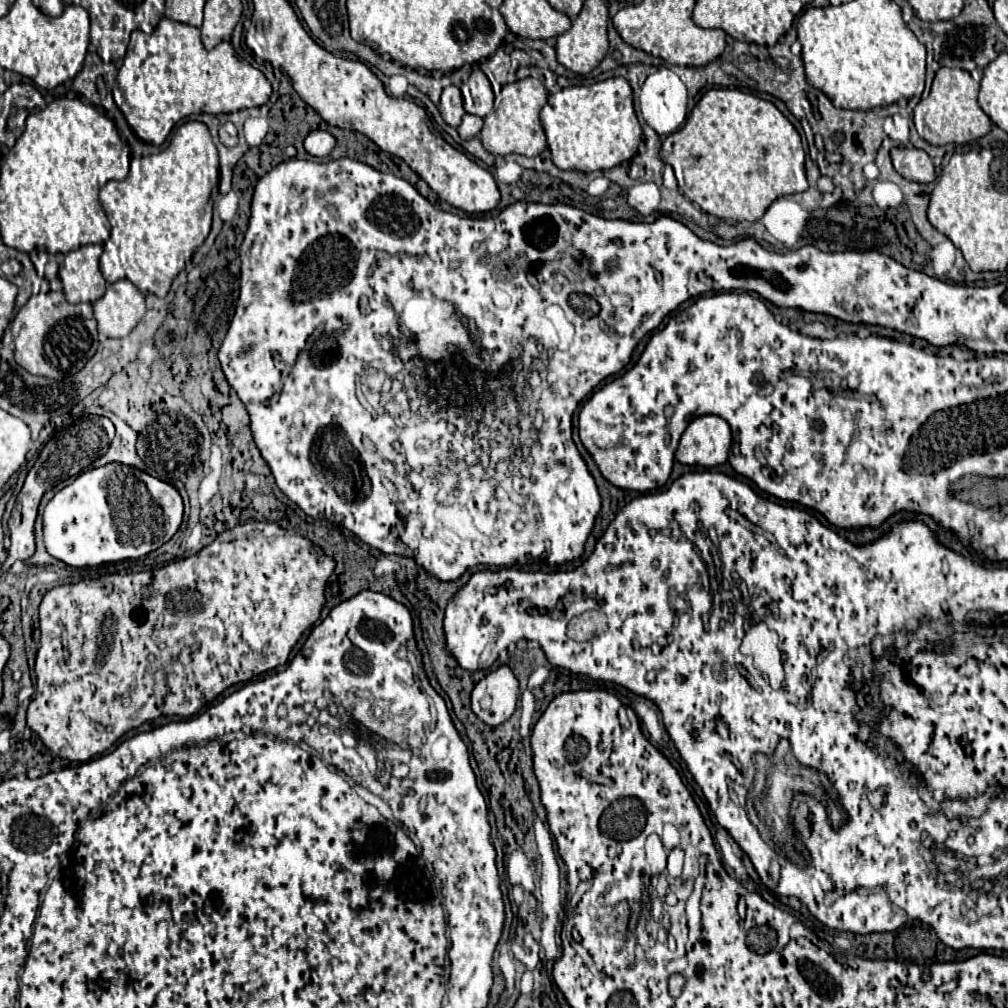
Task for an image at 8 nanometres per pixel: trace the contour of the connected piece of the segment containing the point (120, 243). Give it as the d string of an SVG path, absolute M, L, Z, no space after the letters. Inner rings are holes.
M183 123L169 147L157 155L132 158L129 175L123 181L109 181L101 187L99 201L111 223L111 237L103 245L99 259L100 271L108 284L129 279L141 293L165 297L173 279L191 263L193 253L203 245L211 229L211 191L219 185L219 153L205 123Z

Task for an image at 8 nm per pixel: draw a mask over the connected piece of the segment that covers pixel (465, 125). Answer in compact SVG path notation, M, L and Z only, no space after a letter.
M465 113L461 125L457 127L457 133L459 133L461 139L473 139L473 137L479 135L481 127L483 127L483 119L481 119L481 117L477 117L477 115L467 115L467 113Z

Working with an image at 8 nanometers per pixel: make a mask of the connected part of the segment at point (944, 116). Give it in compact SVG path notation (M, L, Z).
M941 67L935 73L929 97L921 99L919 105L913 109L913 121L919 137L923 137L931 145L947 145L947 143L971 143L987 135L993 123L977 105L977 93L979 85L971 79L967 71Z

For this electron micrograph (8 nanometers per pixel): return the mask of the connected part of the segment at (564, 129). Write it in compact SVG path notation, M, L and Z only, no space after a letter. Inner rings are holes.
M613 77L605 79L587 87L567 87L561 89L555 95L549 95L547 105L541 109L541 125L547 135L547 145L553 157L553 163L559 169L569 169L569 171L581 171L581 173L591 173L591 171L605 171L615 165L621 165L629 161L641 143L641 125L637 121L635 109L633 109L633 97L631 97L631 87L623 77Z

